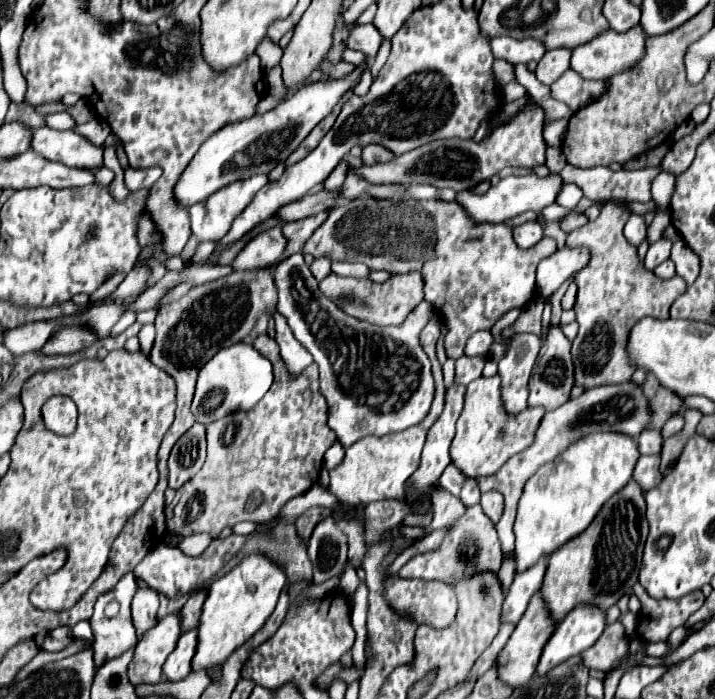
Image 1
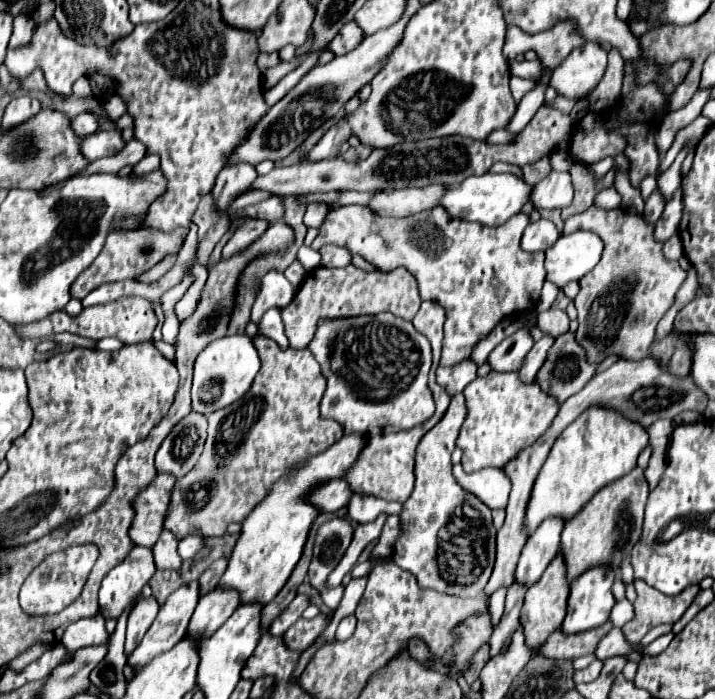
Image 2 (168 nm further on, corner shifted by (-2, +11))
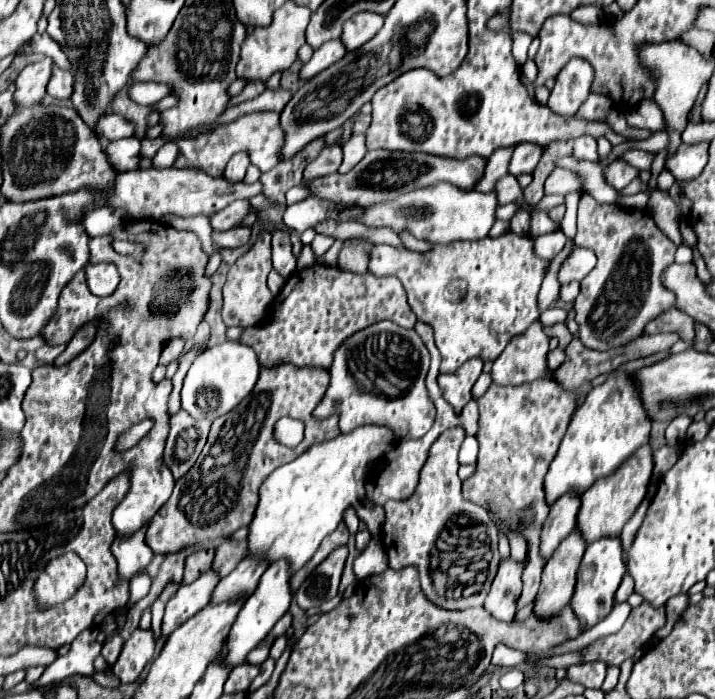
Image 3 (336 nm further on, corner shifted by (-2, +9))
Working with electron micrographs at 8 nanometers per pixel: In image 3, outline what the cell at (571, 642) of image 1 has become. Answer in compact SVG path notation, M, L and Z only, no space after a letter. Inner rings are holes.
M601 539L587 547L577 571L577 585L571 599L571 609L583 625L593 627L611 613L615 603L615 591L621 583L623 573L625 565L623 565L623 551L619 539Z

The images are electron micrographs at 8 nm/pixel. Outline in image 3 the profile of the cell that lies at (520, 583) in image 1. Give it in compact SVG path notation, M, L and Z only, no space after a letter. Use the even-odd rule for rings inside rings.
M565 495L563 499L559 499L559 503L555 503L555 507L551 507L541 531L539 553L543 555L543 559L549 559L559 543L575 529L579 505L581 499L575 499L575 495Z

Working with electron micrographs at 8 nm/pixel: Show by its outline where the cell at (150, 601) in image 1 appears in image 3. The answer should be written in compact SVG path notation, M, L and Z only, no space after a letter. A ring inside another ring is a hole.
M137 627L131 637L123 643L121 655L117 663L111 667L111 671L121 679L121 683L137 681L143 667L155 653L155 637L153 629L141 629Z

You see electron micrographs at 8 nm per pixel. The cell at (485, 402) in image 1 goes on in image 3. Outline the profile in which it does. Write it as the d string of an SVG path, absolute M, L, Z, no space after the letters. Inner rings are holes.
M539 377L539 379L531 381L531 383L523 383L523 385L515 385L515 387L501 387L501 385L495 385L495 383L493 383L493 385L487 389L485 395L481 395L481 397L475 399L477 405L479 405L479 431L477 431L479 459L477 459L477 469L475 469L475 473L473 473L471 477L467 477L465 483L463 483L463 495L465 495L465 499L471 499L473 503L481 503L481 507L487 507L487 505L489 505L499 517L509 519L509 523L511 523L515 529L519 529L519 531L527 537L527 545L529 545L529 563L527 563L527 569L523 571L523 591L521 591L521 595L519 595L519 599L517 599L517 609L523 609L525 605L529 605L529 603L535 599L537 589L539 589L541 569L543 569L543 565L545 565L543 557L539 555L539 533L541 533L541 525L543 525L543 521L545 521L545 517L547 517L547 513L549 513L547 503L543 503L543 479L545 479L545 473L547 473L549 463L553 461L553 457L555 457L555 453L557 453L559 443L561 443L561 439L563 439L565 431L567 431L567 425L569 425L569 421L571 421L571 415L573 415L573 411L575 411L575 395L579 395L579 391L577 391L577 393L563 391L553 379Z

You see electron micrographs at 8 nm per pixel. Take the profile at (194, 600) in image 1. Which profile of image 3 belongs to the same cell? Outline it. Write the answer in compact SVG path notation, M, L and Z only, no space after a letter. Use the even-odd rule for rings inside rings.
M223 541L217 549L215 549L215 559L213 559L213 571L219 577L229 575L239 561L243 561L247 555L247 545L245 541Z

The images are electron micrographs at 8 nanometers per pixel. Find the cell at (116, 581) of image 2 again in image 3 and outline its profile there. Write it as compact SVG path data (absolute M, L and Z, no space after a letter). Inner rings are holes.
M145 529L137 531L133 537L117 537L111 551L119 563L121 581L131 581L137 573L147 569L155 557L151 547L145 543Z

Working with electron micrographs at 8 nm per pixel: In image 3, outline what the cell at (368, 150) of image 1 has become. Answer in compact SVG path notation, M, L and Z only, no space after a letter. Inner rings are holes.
M339 145L325 147L303 172L303 179L310 181L338 171L342 162L342 148Z

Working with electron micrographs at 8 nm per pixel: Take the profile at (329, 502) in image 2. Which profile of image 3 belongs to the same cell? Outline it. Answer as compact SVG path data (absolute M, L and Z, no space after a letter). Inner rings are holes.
M347 507L347 509L345 509L345 513L343 513L343 523L349 527L351 534L358 532L359 519L357 515L355 515L355 509L353 509L353 507Z

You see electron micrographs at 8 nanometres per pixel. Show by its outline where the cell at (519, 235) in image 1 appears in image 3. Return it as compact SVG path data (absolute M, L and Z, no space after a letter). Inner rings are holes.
M563 231L537 235L537 237L533 237L533 251L539 259L545 259L550 264L557 257L557 253L563 249L565 241L567 241L567 237L563 235Z

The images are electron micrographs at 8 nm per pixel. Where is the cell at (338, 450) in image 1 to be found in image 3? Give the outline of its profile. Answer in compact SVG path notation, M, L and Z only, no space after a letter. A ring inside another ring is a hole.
M359 427L347 435L339 435L331 441L309 447L297 459L277 467L259 489L259 505L247 535L247 557L257 557L267 563L279 559L289 561L289 573L297 573L317 551L319 541L332 533L342 520L343 509L353 505L357 517L362 520L373 539L355 559L353 571L357 581L383 573L387 563L387 551L378 535L385 519L385 511L365 499L365 477L375 459L391 451L395 437L387 427Z

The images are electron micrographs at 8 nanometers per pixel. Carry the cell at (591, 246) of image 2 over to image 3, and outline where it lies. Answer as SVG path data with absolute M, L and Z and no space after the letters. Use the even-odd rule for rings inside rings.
M577 247L561 263L561 267L557 271L557 281L561 285L571 283L571 281L581 281L595 267L595 263L597 263L597 257L595 257L595 253L591 249Z

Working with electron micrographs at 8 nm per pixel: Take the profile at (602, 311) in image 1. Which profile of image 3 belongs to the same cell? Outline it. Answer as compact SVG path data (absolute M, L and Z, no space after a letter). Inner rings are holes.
M581 195L579 213L577 213L577 245L587 245L597 255L595 269L581 281L581 293L573 303L575 321L579 323L579 339L585 347L595 351L609 351L619 345L625 345L643 335L643 329L649 321L659 317L661 313L675 307L675 293L669 291L661 275L673 263L677 247L663 235L663 231L655 225L651 213L647 209L625 209L619 205L601 205L595 199Z

